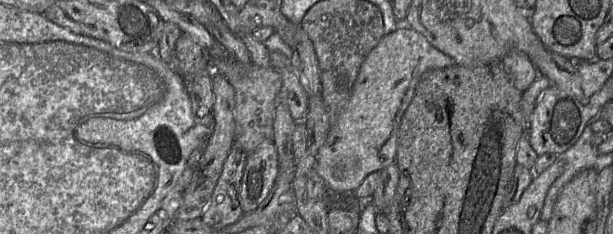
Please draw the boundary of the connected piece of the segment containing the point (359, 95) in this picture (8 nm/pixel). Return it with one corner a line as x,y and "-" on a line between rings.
401,25
392,33
384,35
362,62
347,104
335,124
330,125
327,137
318,150
317,172
326,186
336,193
350,195
367,175
395,162
401,119
415,95
419,79
430,69
453,64
456,64
453,58
433,47
421,33
408,25

